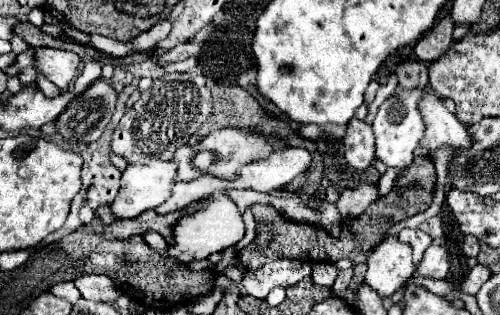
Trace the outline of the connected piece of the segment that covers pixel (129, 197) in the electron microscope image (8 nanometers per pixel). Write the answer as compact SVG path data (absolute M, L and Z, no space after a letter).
M176 160L128 164L122 174L122 188L112 202L112 212L118 218L136 218L144 210L166 202L176 180L176 168Z

